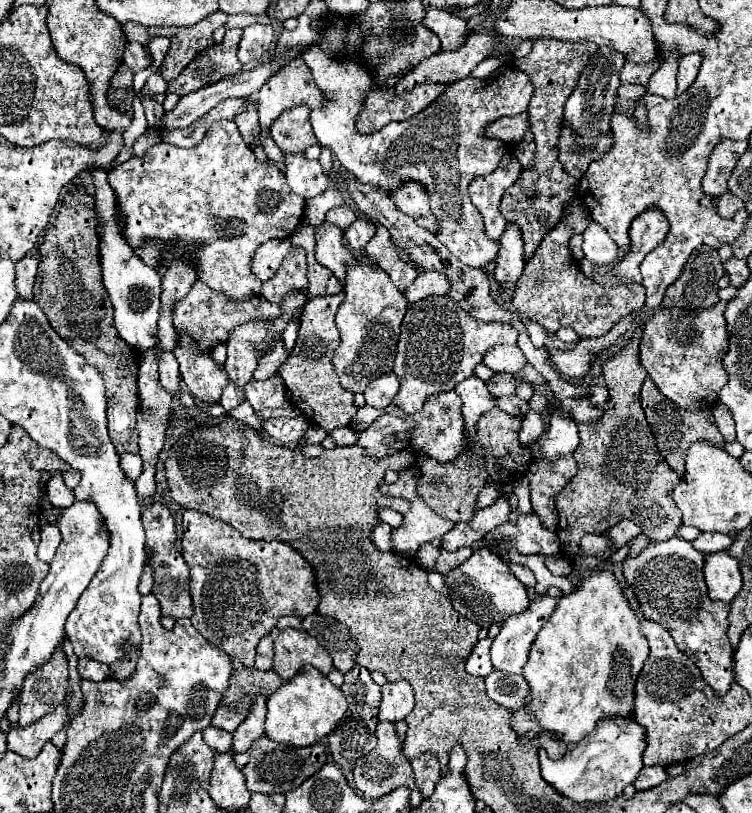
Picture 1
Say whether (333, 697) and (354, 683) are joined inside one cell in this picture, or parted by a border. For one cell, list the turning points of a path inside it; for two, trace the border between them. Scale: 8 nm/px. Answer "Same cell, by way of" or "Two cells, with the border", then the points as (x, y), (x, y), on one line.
Two cells, with the border (327, 737), (327, 734), (332, 732), (341, 721), (348, 708), (345, 695), (340, 687)

